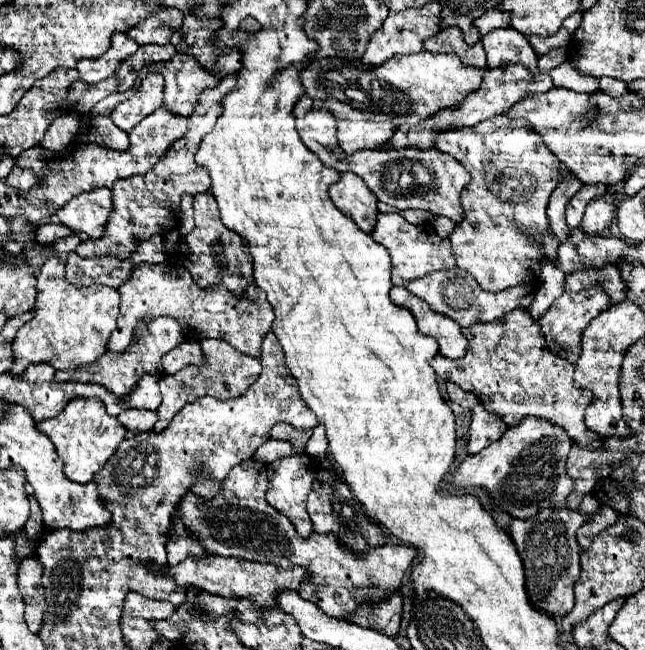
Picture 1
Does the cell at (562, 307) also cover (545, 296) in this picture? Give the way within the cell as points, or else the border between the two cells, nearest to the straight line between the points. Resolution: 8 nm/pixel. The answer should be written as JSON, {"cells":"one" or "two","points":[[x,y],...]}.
{"cells":"two","points":[[539,321],[544,316],[544,313],[547,313],[547,310],[553,305],[553,302],[557,298],[559,298],[561,294],[564,294],[564,292]]}

